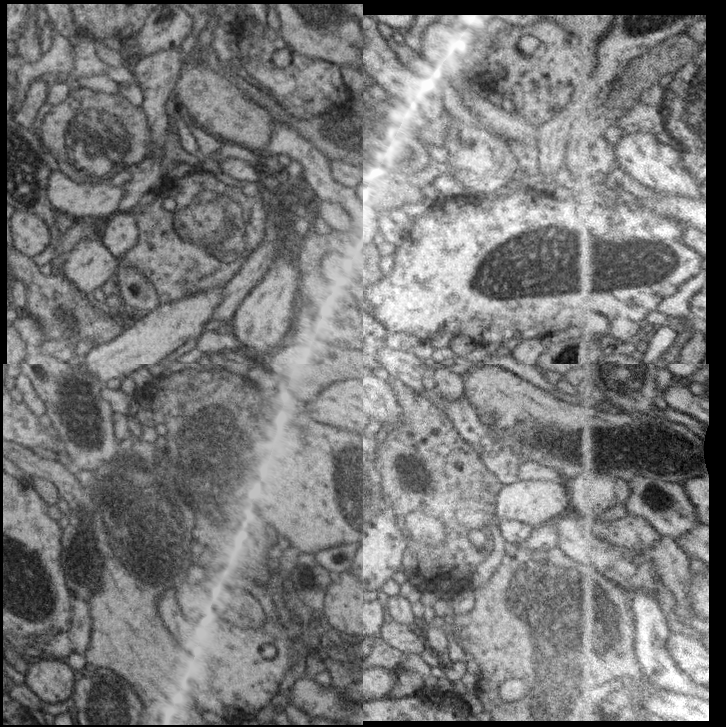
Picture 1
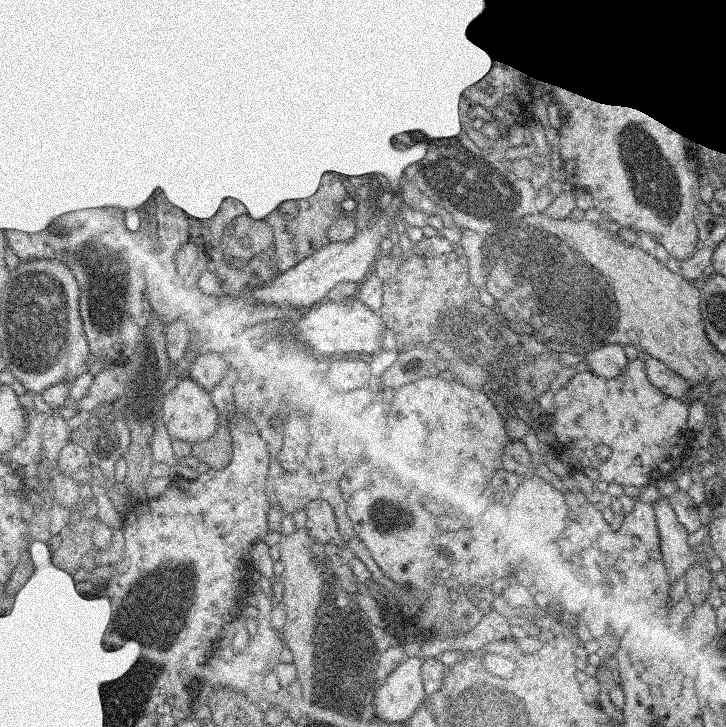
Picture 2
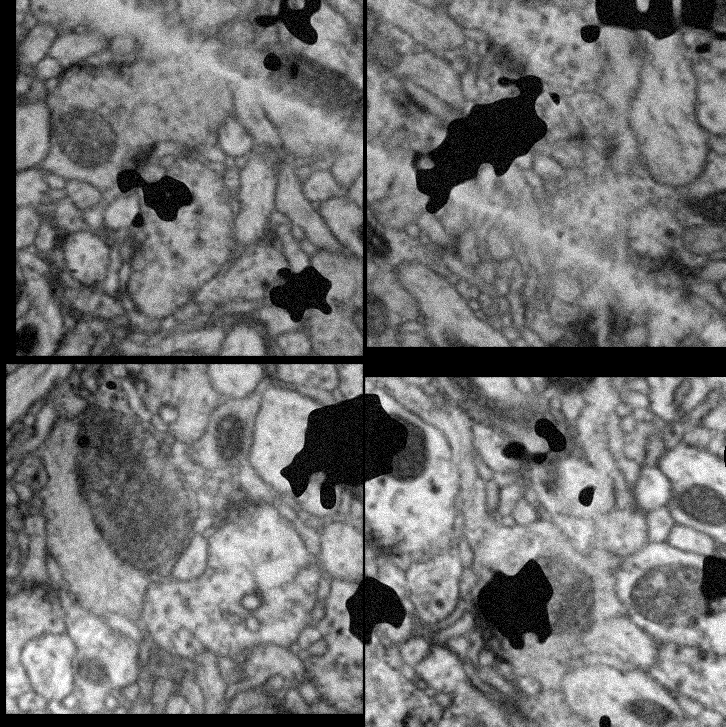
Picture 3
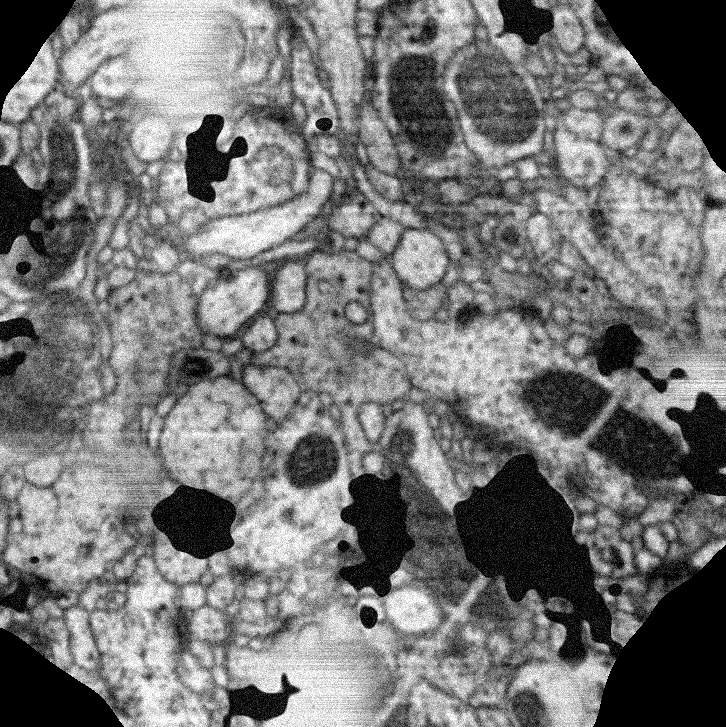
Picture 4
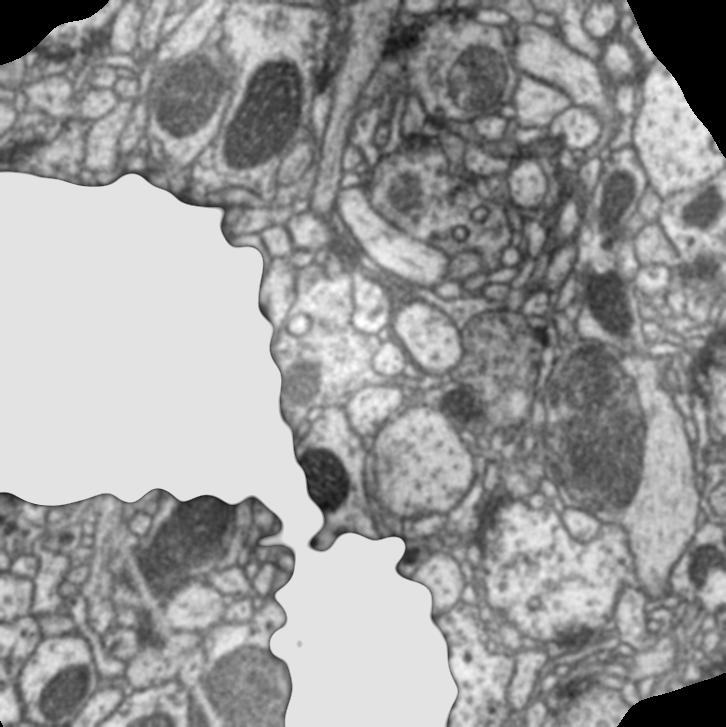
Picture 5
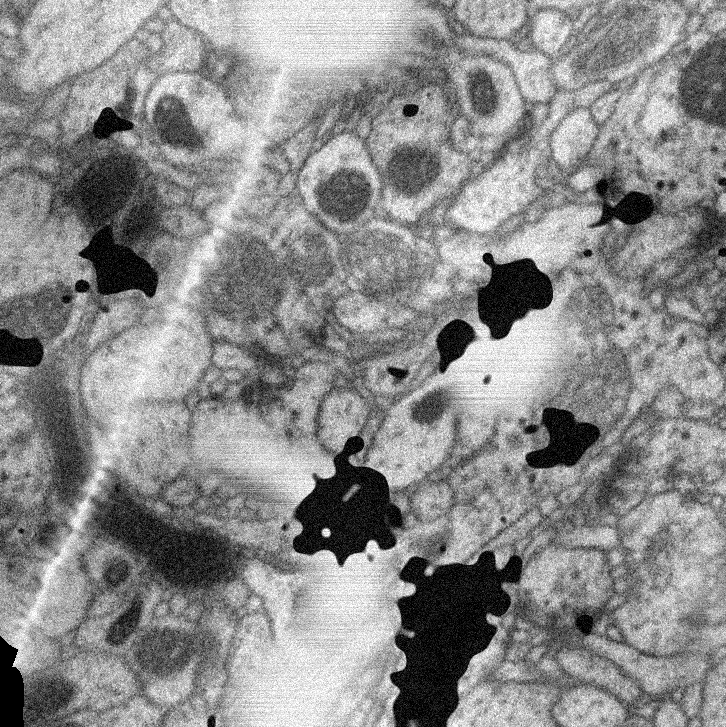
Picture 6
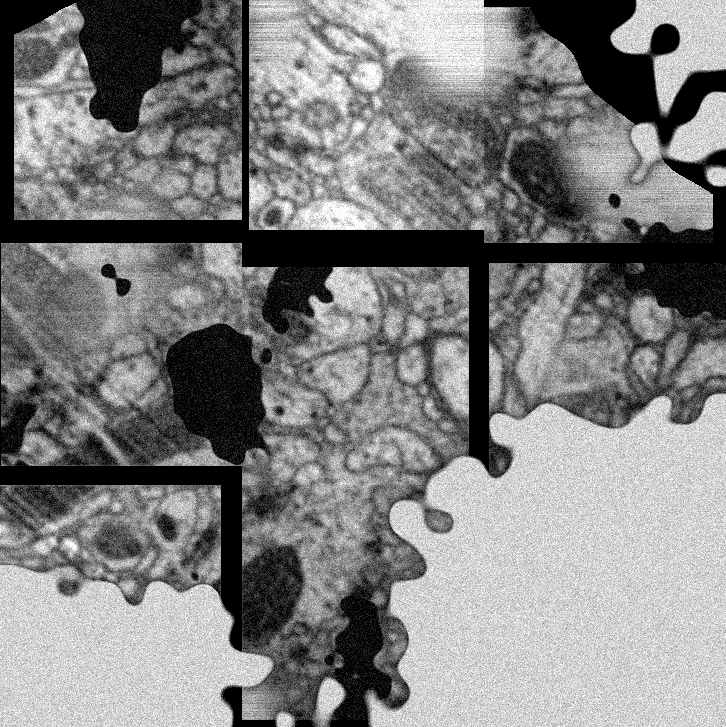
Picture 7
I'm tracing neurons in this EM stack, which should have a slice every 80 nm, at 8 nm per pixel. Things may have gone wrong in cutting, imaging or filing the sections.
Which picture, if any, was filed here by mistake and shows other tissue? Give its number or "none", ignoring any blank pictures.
6

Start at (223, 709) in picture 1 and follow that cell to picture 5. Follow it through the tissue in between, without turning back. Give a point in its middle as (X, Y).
(554, 588)

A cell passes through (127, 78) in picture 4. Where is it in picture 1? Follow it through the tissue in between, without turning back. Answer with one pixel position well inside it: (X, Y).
(30, 236)

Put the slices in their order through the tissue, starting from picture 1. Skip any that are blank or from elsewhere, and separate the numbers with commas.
1, 7, 2, 4, 5, 3

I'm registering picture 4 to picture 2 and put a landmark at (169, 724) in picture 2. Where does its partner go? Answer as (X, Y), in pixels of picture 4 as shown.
(612, 503)

